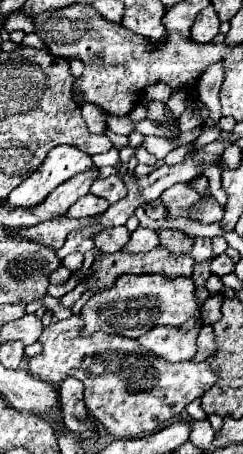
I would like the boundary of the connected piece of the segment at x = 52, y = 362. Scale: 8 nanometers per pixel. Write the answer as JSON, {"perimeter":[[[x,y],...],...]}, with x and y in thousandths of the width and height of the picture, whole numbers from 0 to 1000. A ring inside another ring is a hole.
{"perimeter":[[[309,692],[292,700],[202,714],[160,749],[177,758],[177,775],[119,793],[119,815],[128,824],[185,841],[210,841],[218,850],[235,850],[276,824],[333,837],[350,850],[350,894],[366,912],[391,925],[407,925],[432,938],[432,947],[473,965],[572,965],[646,952],[704,921],[720,921],[778,885],[835,872],[877,850],[877,841],[893,841],[893,828],[877,824],[852,797],[687,797],[663,784],[638,784],[630,775],[597,775],[597,767],[580,767],[564,749],[514,740],[432,740],[424,731],[383,740],[325,740],[325,722],[333,705]]]}

